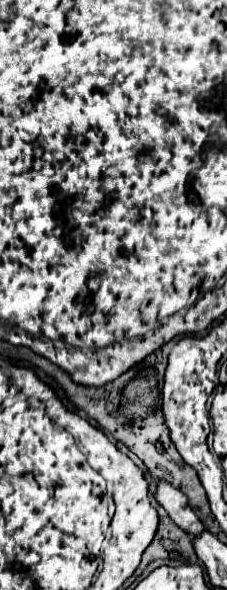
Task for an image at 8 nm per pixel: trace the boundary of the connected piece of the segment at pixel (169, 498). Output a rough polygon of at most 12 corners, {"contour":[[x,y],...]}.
{"contour":[[159,480],[155,498],[181,530],[205,530],[187,496]]}

